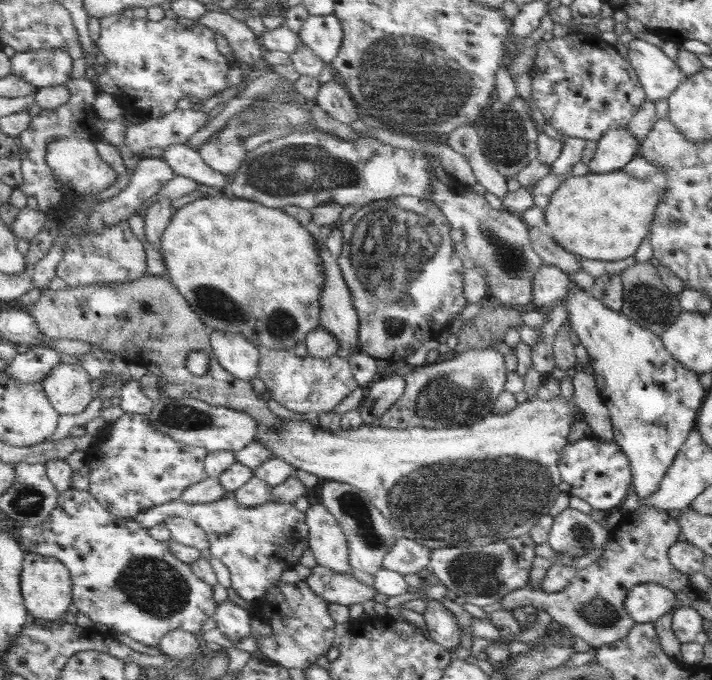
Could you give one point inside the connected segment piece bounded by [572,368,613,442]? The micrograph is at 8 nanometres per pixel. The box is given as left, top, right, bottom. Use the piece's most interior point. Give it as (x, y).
(595, 415)

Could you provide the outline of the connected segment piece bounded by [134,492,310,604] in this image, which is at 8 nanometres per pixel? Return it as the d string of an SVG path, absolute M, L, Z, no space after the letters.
M232 492L227 498L211 504L187 503L182 499L167 502L139 513L134 519L150 529L166 524L171 517L188 518L205 530L211 556L228 567L232 588L251 604L281 582L283 572L299 564L303 552L310 550L310 526L306 523L306 513L297 510L294 504L271 501L256 507L244 507L238 504Z

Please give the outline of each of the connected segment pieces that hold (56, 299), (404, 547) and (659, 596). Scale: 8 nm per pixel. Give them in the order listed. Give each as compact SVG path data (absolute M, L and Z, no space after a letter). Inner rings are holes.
M147 274L145 277L140 278L138 281L133 281L130 283L122 283L122 284L111 284L111 285L89 285L82 287L67 287L63 290L51 290L49 288L45 288L41 290L40 297L38 301L31 306L26 308L32 315L34 315L35 320L38 322L39 328L42 330L42 333L55 340L61 340L61 338L67 338L71 340L81 340L83 342L88 342L93 345L97 345L101 350L113 352L117 358L123 357L124 360L129 363L134 363L135 365L147 365L153 363L157 365L163 375L167 378L168 383L166 390L166 395L169 397L177 397L177 398L195 398L201 400L202 402L211 403L213 406L224 406L230 407L231 409L245 411L247 414L254 416L257 423L260 424L260 430L265 432L267 430L281 430L289 420L281 419L275 416L269 408L267 408L267 402L262 400L261 396L255 393L253 390L253 386L251 386L251 382L245 382L245 380L241 380L233 376L227 372L227 369L223 368L222 364L219 363L219 360L213 350L210 343L210 333L206 324L202 321L202 318L194 311L194 307L190 305L190 302L178 291L178 287L174 285L173 282L170 281L166 276L157 276L157 275L149 275ZM191 351L203 351L207 354L207 358L209 358L209 370L207 370L207 374L205 376L195 376L191 373L191 370L187 369L187 360L189 360L189 354Z
M399 536L391 552L384 558L385 568L401 574L417 574L423 568L428 568L432 549L425 542Z
M653 583L636 584L623 599L625 612L635 623L652 623L675 606L675 593Z

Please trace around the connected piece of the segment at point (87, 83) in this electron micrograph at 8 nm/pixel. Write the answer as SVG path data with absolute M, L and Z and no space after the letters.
M84 76L79 79L67 81L66 87L70 90L71 98L67 104L58 106L53 111L42 109L38 115L33 116L33 122L25 133L21 133L21 158L24 184L19 188L27 195L33 196L41 211L49 211L63 202L63 194L67 187L52 174L52 168L47 162L49 142L59 137L77 137L96 143L103 139L97 130L98 111L95 110L94 102L98 97L99 88L94 82Z

